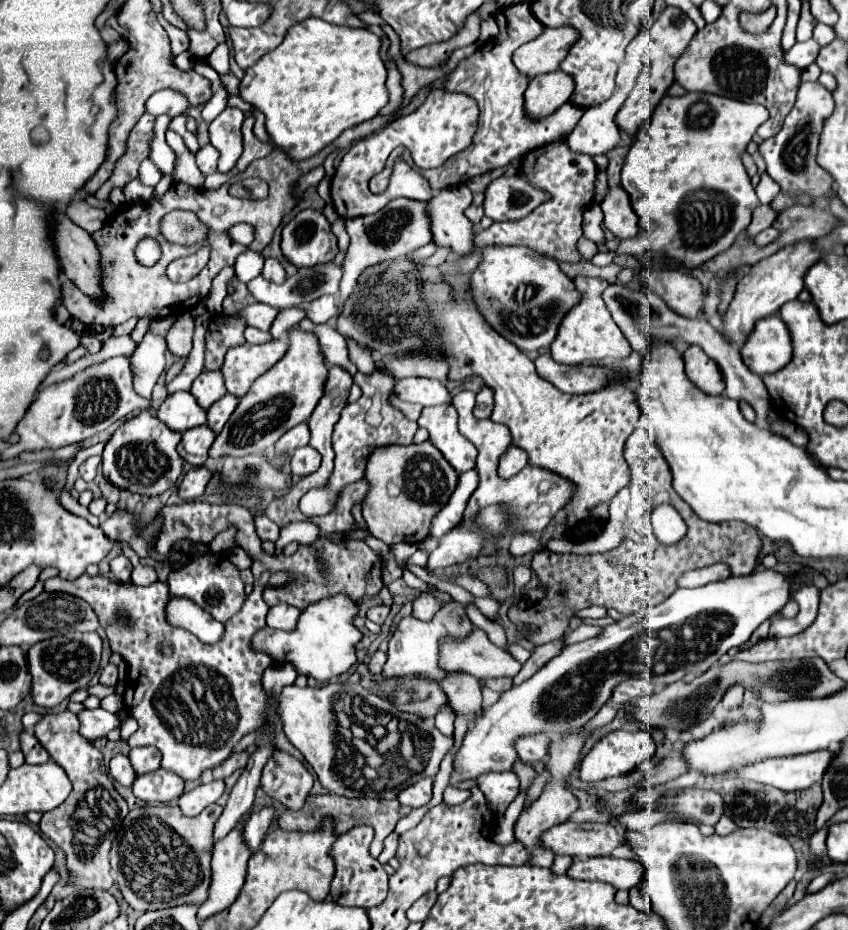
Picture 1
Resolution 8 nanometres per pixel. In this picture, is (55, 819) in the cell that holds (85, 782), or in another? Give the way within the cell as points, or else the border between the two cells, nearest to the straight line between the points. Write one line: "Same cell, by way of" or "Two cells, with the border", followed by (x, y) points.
Same cell, by way of (72, 803)

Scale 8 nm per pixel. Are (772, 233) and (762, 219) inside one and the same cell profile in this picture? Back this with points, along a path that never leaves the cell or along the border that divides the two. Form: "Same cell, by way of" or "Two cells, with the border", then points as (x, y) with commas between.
Two cells, with the border (753, 242), (756, 239), (756, 236), (760, 234), (760, 232), (763, 232), (764, 230), (770, 228), (770, 226), (775, 225)

